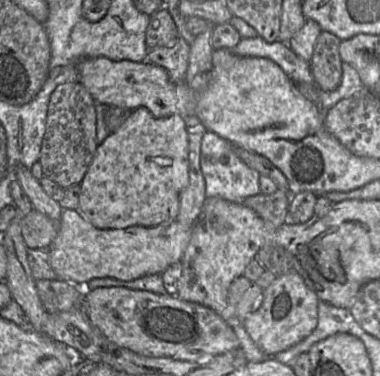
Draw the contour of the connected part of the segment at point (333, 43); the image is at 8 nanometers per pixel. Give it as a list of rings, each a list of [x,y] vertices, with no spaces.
[[[322,31],[314,46],[310,69],[317,87],[324,91],[336,90],[342,81],[340,42],[334,34]]]

